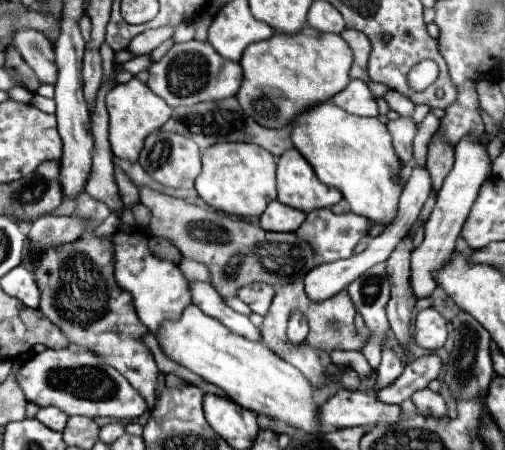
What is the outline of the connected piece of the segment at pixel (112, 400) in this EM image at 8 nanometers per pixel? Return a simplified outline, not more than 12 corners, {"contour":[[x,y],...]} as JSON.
{"contour":[[83,348],[21,366],[27,400],[69,416],[149,410],[125,376]]}

